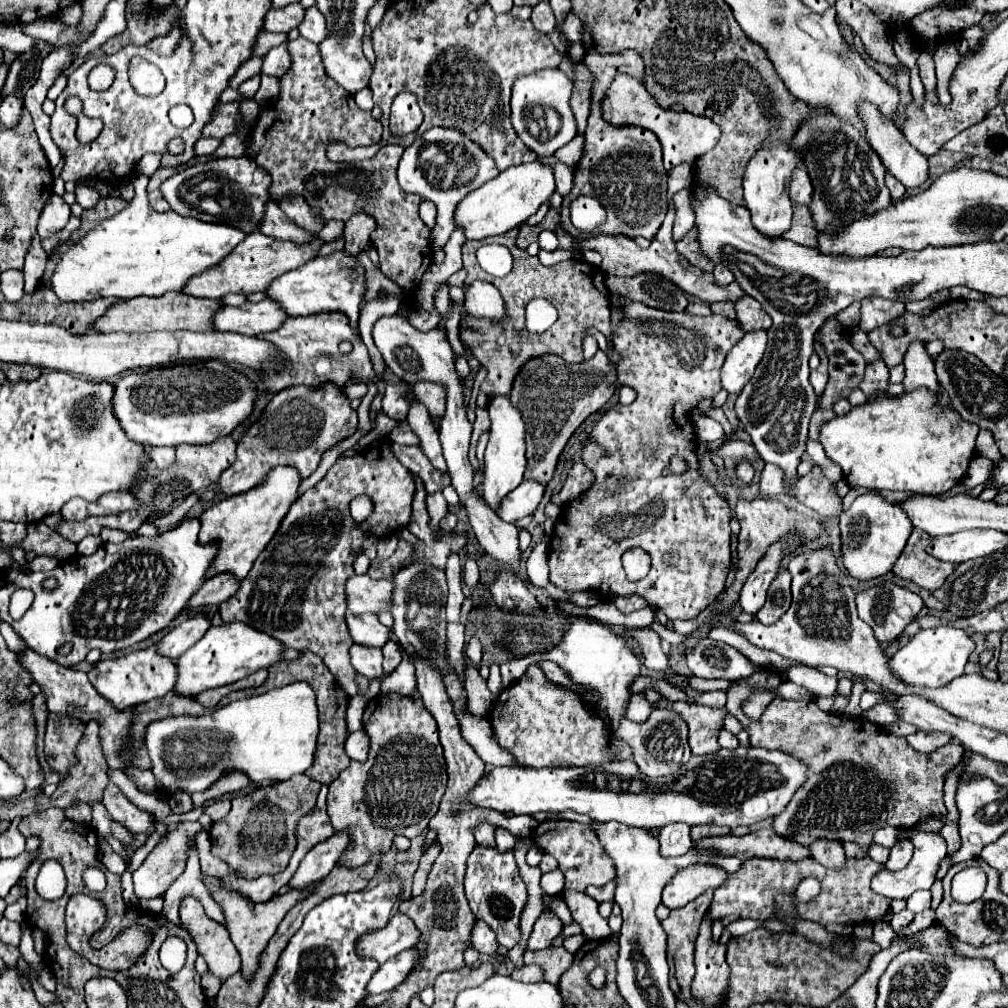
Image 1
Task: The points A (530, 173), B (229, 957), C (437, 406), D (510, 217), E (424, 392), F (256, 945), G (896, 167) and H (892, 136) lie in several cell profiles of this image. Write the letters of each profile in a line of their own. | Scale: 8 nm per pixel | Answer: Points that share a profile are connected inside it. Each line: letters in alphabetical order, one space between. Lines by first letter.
A D
B
C E
F
G H

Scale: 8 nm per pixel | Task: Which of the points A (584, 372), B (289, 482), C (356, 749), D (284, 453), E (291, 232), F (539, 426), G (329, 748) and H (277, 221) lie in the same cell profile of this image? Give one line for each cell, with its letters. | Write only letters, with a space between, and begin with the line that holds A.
A F
B
C
D
E H
G

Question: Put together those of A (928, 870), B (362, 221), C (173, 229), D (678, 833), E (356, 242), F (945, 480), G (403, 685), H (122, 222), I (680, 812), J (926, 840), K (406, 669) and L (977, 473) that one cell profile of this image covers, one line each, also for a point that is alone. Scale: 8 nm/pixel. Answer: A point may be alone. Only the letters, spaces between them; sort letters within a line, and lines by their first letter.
A J
B E
C H
D
F
G K
I
L

